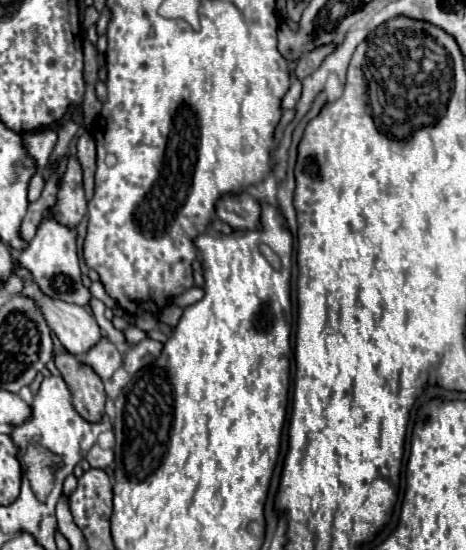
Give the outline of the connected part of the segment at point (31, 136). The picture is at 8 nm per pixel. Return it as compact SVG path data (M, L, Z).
M53 128L29 132L25 134L25 146L29 148L29 156L37 160L37 168L43 168L57 144L57 132Z

